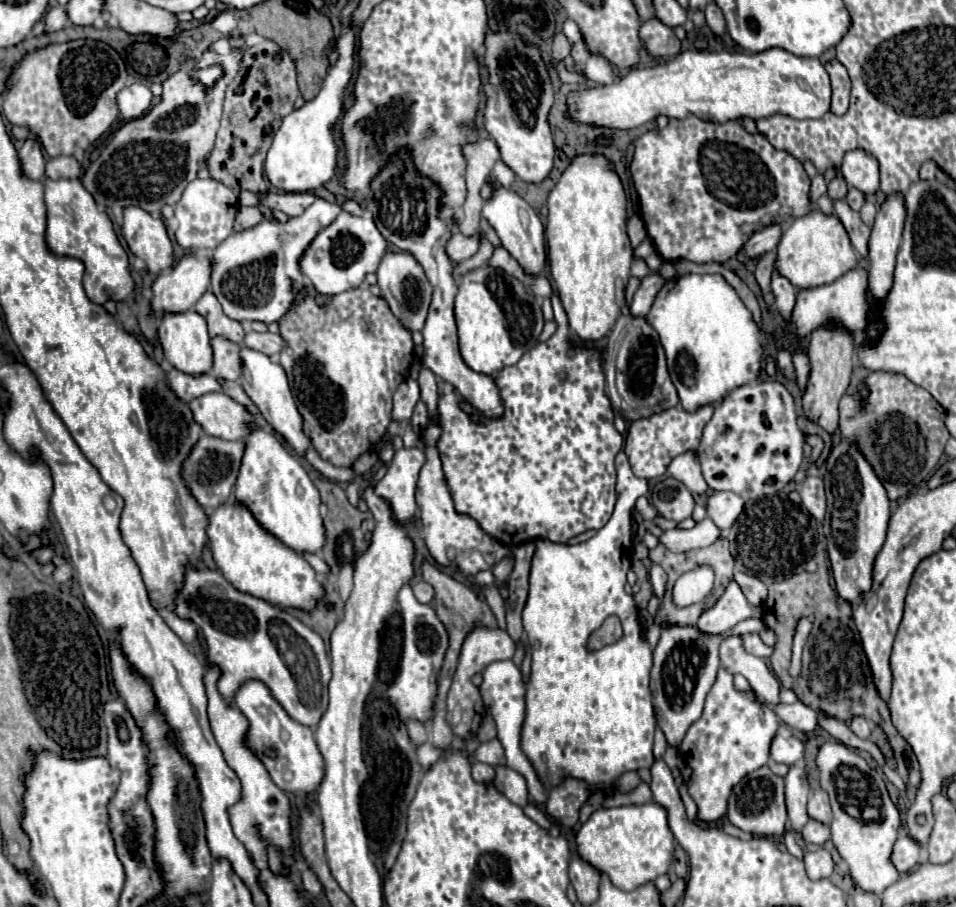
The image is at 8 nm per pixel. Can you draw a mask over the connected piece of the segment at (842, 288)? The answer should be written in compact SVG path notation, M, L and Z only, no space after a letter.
M852 269L830 285L798 291L798 301L792 313L792 327L796 327L798 337L806 337L816 327L828 325L832 321L854 333L866 329L870 317L868 317L868 303L866 303L866 271L864 269Z

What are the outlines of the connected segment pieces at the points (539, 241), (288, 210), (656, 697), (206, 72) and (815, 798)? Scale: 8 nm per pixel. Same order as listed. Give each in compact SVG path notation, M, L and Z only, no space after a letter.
M490 175L488 185L492 187L492 195L490 199L484 203L482 209L482 217L496 229L502 247L528 271L528 273L540 273L546 261L546 243L544 243L544 227L542 221L538 219L536 211L512 189L506 189L498 183L498 179L494 175Z
M270 191L268 197L262 197L262 205L270 207L270 209L280 209L288 217L296 217L296 215L304 213L304 209L310 207L312 201L316 201L316 199L318 197L314 193L278 193L278 191Z
M746 623L732 627L724 635L700 633L700 629L692 625L662 625L660 641L654 647L650 691L658 727L666 735L670 747L678 747L688 727L702 715L704 699L714 685L716 673L720 669L720 641L724 641L724 637L730 637L732 633L740 635L742 631L748 631Z
M212 65L206 69L190 69L188 73L194 81L198 81L208 91L216 85L216 81L220 81L220 77L224 75L224 69L220 69L220 65Z
M816 789L810 793L808 799L808 815L820 823L830 823L832 813L830 813L830 801L828 801L828 793L824 789Z

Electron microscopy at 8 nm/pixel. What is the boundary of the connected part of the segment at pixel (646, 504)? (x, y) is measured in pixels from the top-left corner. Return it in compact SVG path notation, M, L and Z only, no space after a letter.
M640 497L636 501L636 511L642 515L642 519L646 521L654 521L656 519L656 507L646 499L646 497Z

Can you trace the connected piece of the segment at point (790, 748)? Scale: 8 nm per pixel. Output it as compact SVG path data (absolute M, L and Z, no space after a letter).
M776 735L772 741L772 749L770 749L770 757L776 763L784 763L784 765L792 765L800 759L804 759L804 743L798 737L780 737Z

